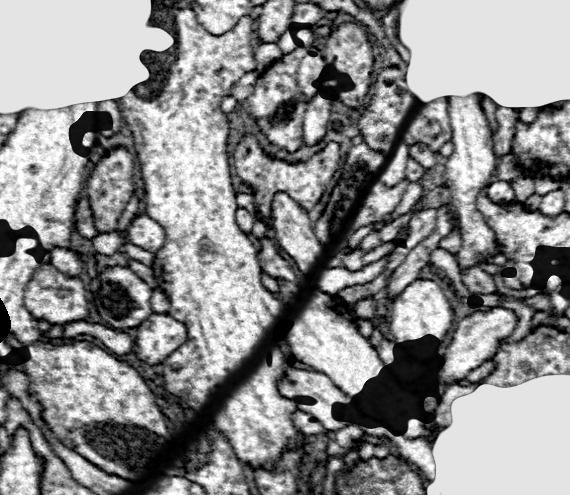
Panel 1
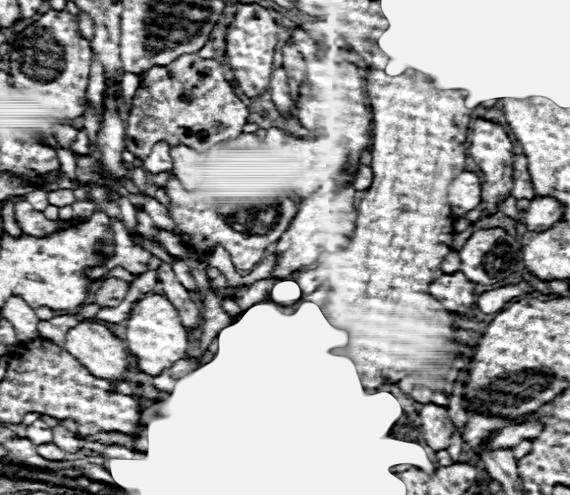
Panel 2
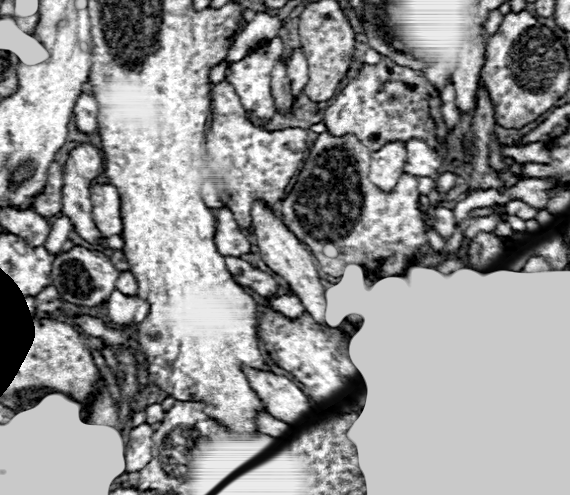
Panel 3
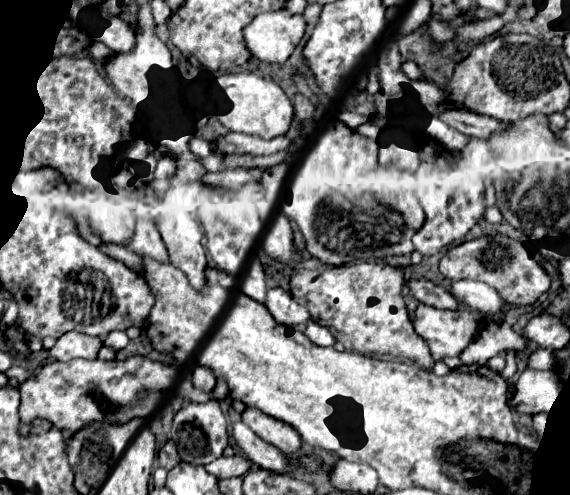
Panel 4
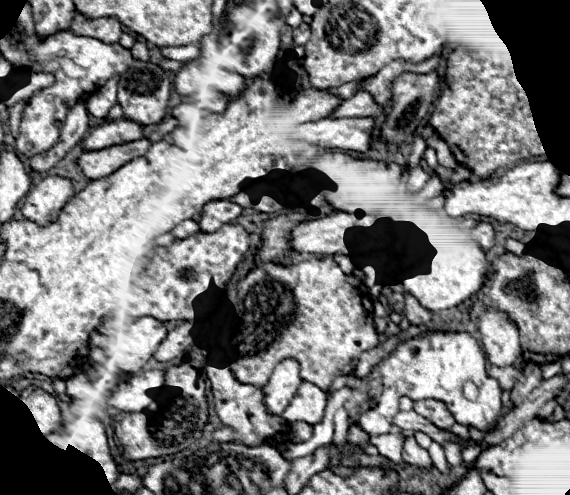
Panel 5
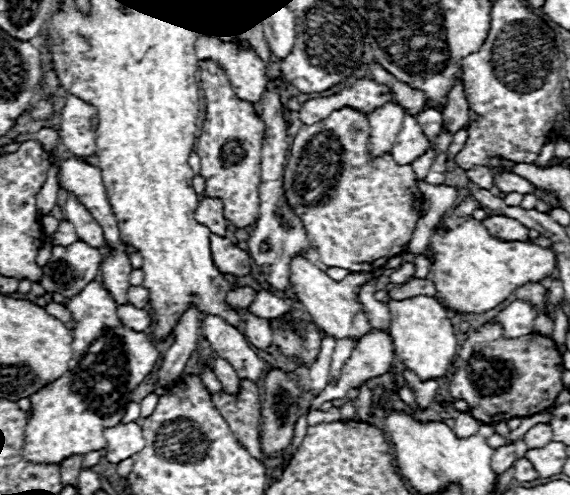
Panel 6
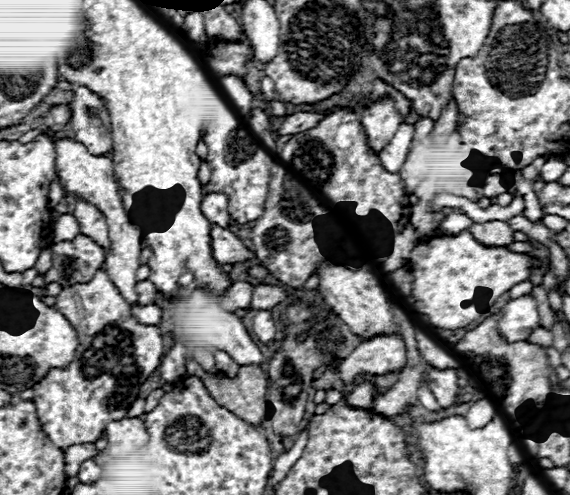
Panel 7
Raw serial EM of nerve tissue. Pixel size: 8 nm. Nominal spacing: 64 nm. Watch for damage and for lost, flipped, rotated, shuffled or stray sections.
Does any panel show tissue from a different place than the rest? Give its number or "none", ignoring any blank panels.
none

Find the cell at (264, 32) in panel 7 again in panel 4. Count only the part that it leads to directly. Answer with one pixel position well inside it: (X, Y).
(481, 297)

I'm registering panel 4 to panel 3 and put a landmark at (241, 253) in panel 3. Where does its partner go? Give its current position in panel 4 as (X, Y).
(269, 288)

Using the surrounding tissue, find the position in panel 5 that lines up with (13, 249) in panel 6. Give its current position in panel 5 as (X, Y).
(89, 63)

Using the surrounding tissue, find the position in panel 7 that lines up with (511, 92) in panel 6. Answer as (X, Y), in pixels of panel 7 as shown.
(507, 96)

